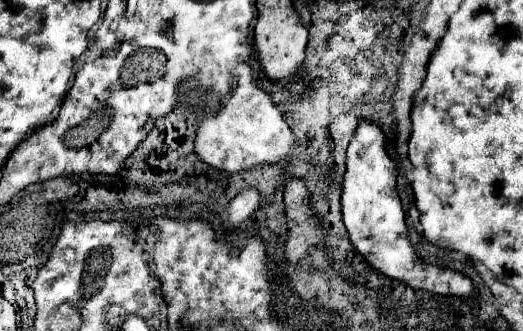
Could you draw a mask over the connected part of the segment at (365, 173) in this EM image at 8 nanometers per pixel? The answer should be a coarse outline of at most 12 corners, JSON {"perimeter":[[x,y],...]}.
{"perimeter":[[361,120],[347,148],[343,222],[389,280],[471,298],[459,272],[419,262],[385,136]]}

